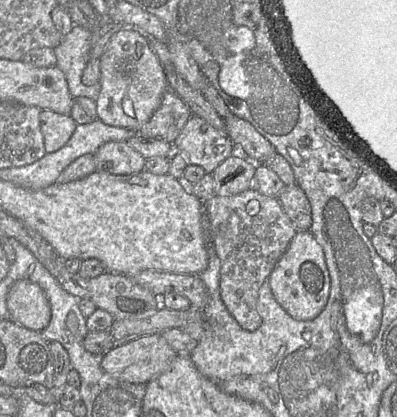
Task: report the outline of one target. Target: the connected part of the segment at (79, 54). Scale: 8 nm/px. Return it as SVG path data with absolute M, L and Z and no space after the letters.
M73 25L72 30L54 48L56 66L63 72L70 95L97 100L100 94L100 80L92 86L82 83L82 73L89 61L92 32Z

